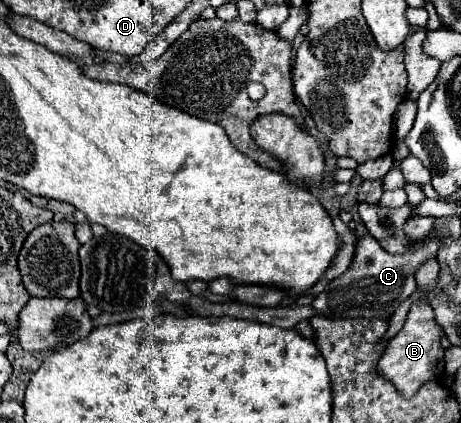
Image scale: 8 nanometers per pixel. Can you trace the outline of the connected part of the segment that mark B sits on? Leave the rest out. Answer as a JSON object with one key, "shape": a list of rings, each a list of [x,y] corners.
{"shape":[[[424,299],[416,301],[408,311],[400,333],[388,341],[376,367],[378,375],[394,383],[402,397],[412,397],[426,381],[440,379],[444,375],[444,349],[440,347],[440,335],[442,331],[434,321],[432,307]]]}

